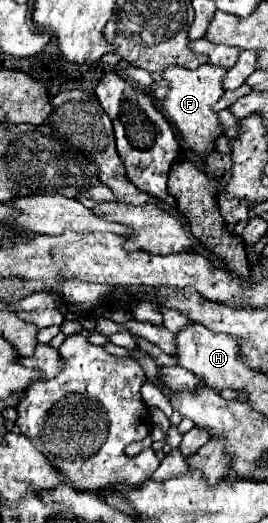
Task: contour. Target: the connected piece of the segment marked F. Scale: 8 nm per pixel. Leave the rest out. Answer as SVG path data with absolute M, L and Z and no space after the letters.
M201 64L197 70L169 66L163 72L163 78L169 82L169 92L163 100L165 116L177 128L185 144L195 152L201 152L201 154L213 152L217 136L223 134L217 114L211 110L211 106L223 96L221 78L225 72L227 72L225 68L215 68L213 64Z

